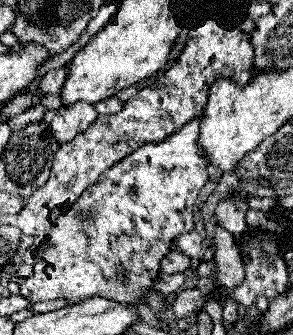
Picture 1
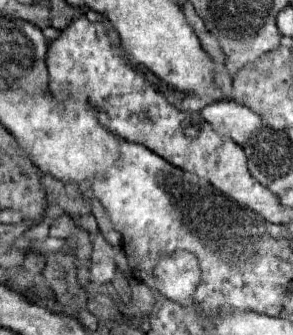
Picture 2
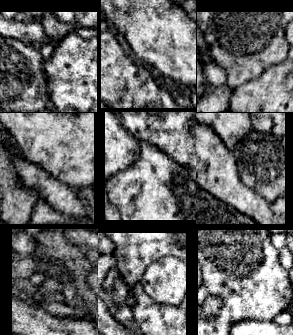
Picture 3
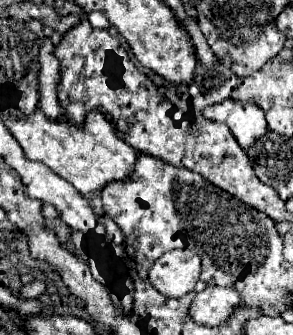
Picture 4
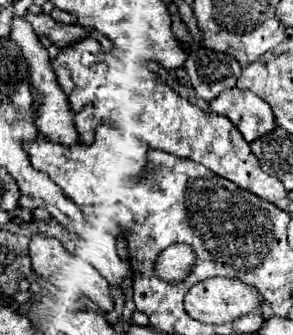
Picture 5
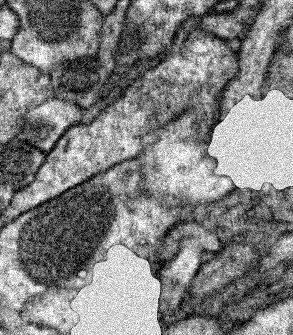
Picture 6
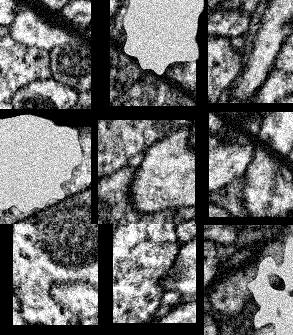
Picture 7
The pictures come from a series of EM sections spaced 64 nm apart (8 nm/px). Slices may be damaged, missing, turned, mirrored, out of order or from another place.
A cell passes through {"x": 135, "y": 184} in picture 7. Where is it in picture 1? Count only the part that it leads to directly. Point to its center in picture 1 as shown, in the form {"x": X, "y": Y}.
{"x": 235, "y": 121}

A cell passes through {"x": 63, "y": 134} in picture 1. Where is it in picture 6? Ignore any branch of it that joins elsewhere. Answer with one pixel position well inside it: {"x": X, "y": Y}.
{"x": 41, "y": 126}

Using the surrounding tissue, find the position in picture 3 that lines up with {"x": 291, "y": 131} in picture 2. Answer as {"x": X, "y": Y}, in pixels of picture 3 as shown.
{"x": 278, "y": 132}

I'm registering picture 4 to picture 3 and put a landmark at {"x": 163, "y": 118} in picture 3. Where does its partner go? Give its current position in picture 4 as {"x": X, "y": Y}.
{"x": 155, "y": 121}

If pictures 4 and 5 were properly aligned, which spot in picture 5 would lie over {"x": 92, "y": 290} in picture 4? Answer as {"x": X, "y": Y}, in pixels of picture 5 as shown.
{"x": 95, "y": 282}

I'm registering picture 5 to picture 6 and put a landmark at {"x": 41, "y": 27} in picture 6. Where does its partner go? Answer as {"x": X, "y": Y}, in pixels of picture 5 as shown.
{"x": 254, "y": 16}

